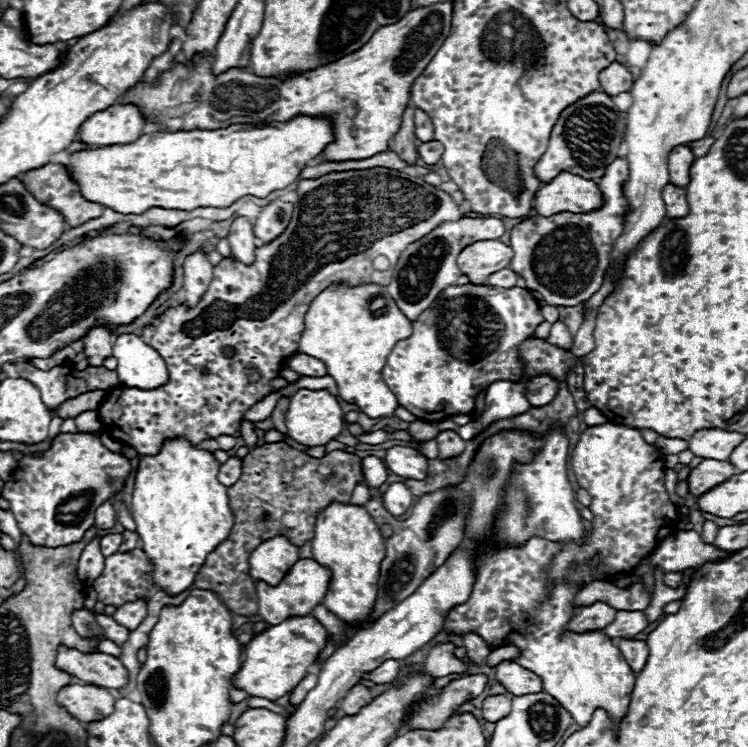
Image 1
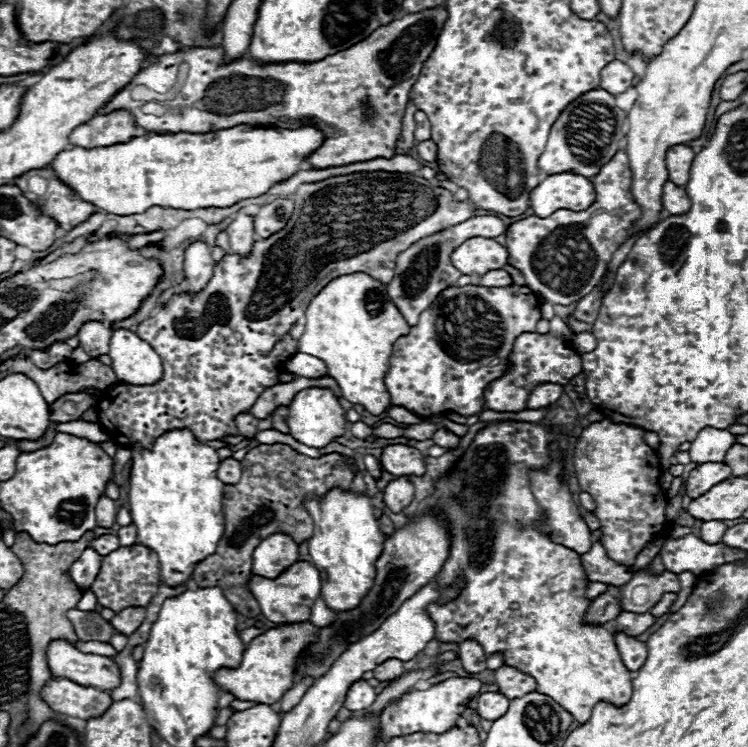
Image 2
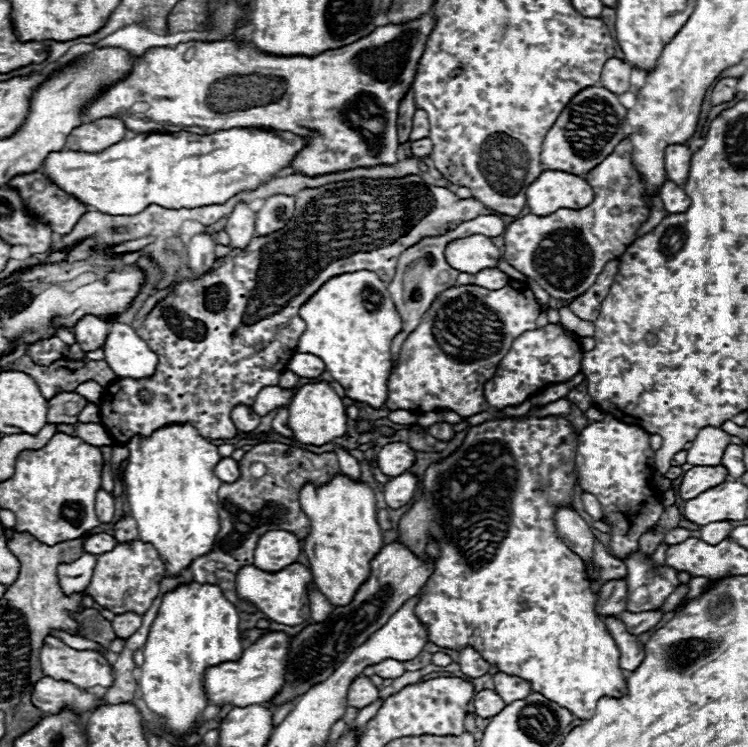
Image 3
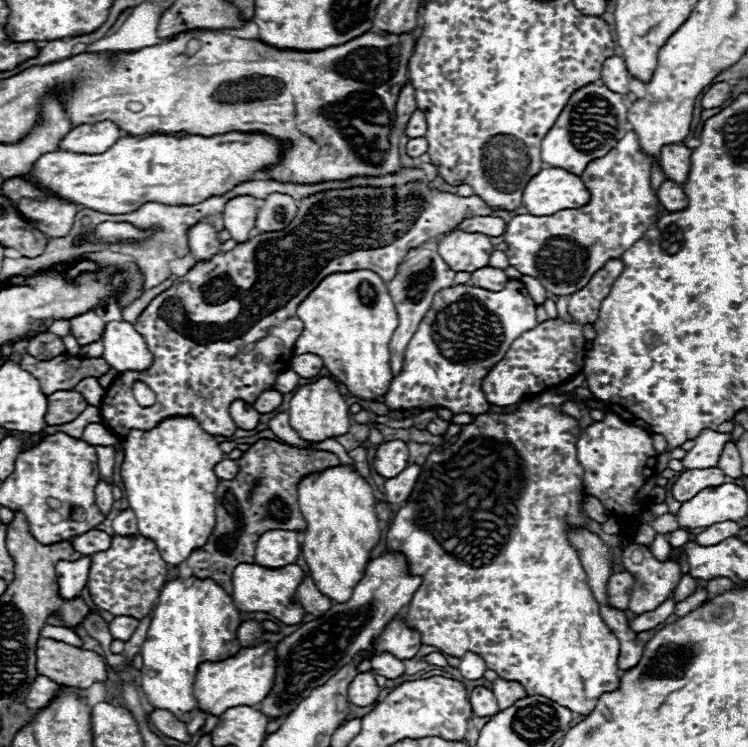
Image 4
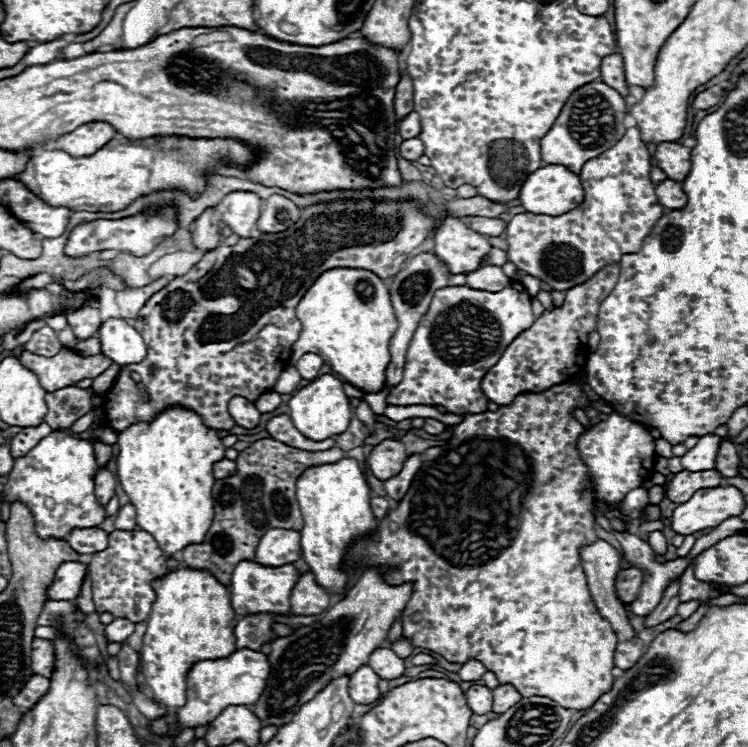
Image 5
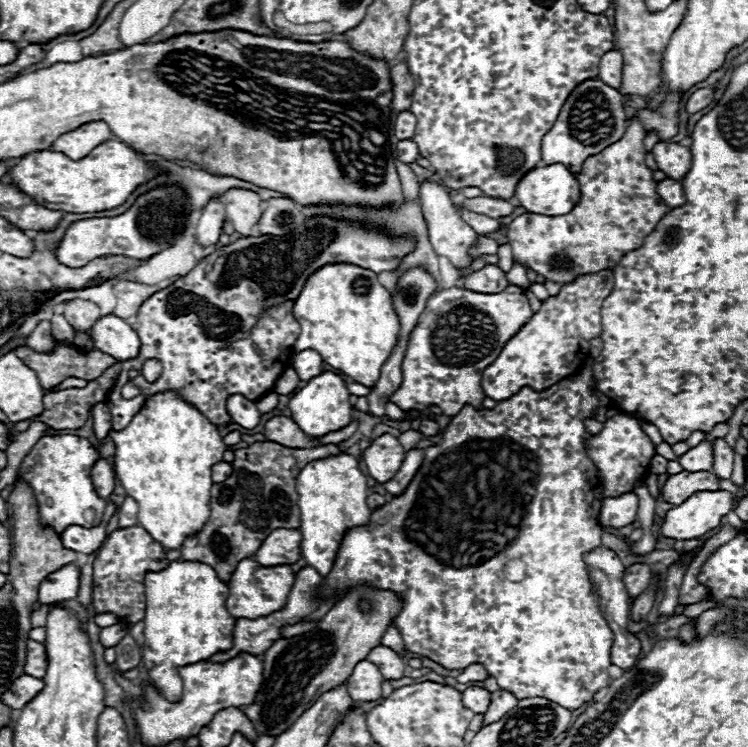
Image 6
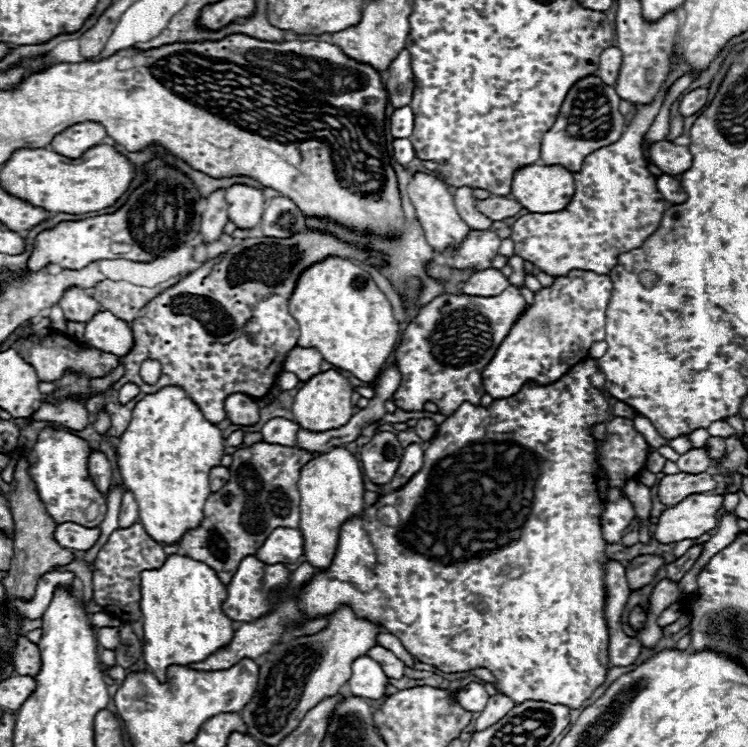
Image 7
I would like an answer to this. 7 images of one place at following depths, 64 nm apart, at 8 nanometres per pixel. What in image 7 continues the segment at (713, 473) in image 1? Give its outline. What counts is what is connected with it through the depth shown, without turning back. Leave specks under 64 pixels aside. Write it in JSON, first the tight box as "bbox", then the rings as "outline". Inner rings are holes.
{"bbox":[658,472,716,506],"outline":[[[708,472],[702,474],[668,474],[658,482],[658,500],[666,506],[676,506],[690,494],[702,494],[702,492],[712,492],[716,488],[714,476]]]}

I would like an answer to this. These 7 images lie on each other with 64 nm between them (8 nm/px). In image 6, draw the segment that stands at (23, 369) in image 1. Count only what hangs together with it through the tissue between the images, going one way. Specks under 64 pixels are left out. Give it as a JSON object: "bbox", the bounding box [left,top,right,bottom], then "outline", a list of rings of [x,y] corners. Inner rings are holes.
{"bbox":[16,342,118,388],"outline":[[[56,342],[54,350],[52,352],[36,352],[32,350],[30,346],[18,346],[16,350],[16,356],[26,364],[30,366],[32,370],[36,370],[36,376],[40,378],[40,384],[44,388],[52,388],[56,384],[60,384],[62,380],[66,380],[68,376],[74,376],[74,378],[82,378],[82,380],[94,380],[98,378],[104,370],[108,370],[110,366],[114,366],[118,360],[112,358],[110,354],[104,354],[100,350],[90,350],[90,352],[84,352],[72,344],[66,344],[66,342]]]}

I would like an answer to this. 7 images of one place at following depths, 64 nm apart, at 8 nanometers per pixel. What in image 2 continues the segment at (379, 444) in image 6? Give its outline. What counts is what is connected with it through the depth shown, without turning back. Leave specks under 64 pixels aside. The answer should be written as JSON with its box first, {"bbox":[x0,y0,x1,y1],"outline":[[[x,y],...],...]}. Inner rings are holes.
{"bbox":[380,444,424,476],"outline":[[[392,444],[382,450],[380,466],[384,472],[392,476],[410,476],[410,474],[424,474],[424,460],[416,448],[406,444]]]}

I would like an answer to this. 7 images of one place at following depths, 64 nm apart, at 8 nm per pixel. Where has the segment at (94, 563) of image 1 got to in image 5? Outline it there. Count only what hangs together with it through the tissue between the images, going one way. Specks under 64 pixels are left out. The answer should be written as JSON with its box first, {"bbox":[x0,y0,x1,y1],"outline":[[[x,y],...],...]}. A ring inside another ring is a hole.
{"bbox":[46,562,86,600],"outline":[[[64,562],[58,566],[54,582],[46,590],[48,600],[76,600],[86,576],[86,564]]]}

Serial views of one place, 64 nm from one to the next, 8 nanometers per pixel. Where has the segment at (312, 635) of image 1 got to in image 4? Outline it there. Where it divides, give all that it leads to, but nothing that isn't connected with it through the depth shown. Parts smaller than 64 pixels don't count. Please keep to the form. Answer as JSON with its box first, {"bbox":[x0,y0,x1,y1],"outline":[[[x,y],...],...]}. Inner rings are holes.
{"bbox":[192,642,276,716],"outline":[[[268,642],[254,648],[240,648],[236,656],[220,662],[202,662],[198,666],[192,688],[196,698],[194,710],[220,716],[224,714],[224,710],[232,706],[254,706],[262,702],[270,692],[274,684],[274,672],[276,672],[276,652]]]}

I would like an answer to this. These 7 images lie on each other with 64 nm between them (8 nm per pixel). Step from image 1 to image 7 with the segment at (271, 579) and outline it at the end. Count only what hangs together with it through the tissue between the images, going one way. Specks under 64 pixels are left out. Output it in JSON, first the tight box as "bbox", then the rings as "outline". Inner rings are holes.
{"bbox":[256,528,304,564],"outline":[[[276,528],[262,548],[256,552],[256,558],[264,564],[292,564],[304,554],[304,538],[296,528]]]}

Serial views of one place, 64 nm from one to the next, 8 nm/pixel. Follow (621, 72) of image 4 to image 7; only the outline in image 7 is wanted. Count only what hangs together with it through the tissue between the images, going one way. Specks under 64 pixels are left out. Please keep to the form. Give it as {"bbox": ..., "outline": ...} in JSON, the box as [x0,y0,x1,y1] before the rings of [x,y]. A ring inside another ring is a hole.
{"bbox":[598,46,622,86],"outline":[[[610,46],[608,50],[602,50],[600,54],[600,62],[598,62],[598,76],[614,86],[616,78],[618,78],[618,70],[620,70],[620,62],[622,62],[622,52],[616,46]]]}

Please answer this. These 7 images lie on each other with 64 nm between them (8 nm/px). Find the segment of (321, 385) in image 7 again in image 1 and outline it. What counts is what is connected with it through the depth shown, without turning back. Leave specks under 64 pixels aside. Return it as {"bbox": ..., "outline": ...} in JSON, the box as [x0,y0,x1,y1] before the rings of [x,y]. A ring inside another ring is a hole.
{"bbox":[286,390,344,446],"outline":[[[298,390],[292,398],[290,398],[290,408],[286,412],[286,426],[288,426],[288,436],[302,444],[302,446],[324,446],[330,440],[334,440],[338,434],[342,434],[344,430],[344,412],[336,400],[336,396],[332,396],[328,390]]]}

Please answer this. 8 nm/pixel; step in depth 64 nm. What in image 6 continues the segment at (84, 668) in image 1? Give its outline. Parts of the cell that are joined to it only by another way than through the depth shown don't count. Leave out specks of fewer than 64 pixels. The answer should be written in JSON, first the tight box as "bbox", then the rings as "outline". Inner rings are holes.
{"bbox":[24,640,46,678],"outline":[[[34,640],[26,642],[24,672],[32,674],[34,678],[42,678],[46,674],[46,648],[44,648],[44,644],[34,642]]]}

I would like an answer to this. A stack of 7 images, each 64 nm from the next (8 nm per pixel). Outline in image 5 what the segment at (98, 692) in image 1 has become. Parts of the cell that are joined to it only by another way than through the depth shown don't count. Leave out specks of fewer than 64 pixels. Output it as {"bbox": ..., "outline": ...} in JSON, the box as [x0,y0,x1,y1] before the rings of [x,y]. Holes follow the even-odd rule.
{"bbox":[12,676,50,710],"outline":[[[32,676],[24,684],[24,688],[20,690],[20,694],[12,698],[12,702],[16,702],[16,706],[28,710],[28,708],[32,708],[48,692],[48,686],[50,686],[48,678],[44,678],[44,676]]]}

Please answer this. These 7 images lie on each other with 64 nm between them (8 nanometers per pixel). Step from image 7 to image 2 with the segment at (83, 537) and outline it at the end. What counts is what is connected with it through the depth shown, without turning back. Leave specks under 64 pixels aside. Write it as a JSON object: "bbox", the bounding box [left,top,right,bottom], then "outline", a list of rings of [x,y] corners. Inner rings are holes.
{"bbox":[90,534,120,556],"outline":[[[104,534],[104,536],[98,536],[90,542],[90,548],[94,548],[100,556],[106,556],[110,552],[114,552],[116,548],[120,546],[118,542],[118,536],[110,536],[110,534]]]}

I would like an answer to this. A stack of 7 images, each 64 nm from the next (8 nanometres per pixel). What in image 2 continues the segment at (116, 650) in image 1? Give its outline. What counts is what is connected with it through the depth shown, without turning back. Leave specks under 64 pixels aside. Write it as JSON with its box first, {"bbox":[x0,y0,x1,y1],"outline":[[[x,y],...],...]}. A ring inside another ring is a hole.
{"bbox":[72,640,116,656],"outline":[[[78,640],[72,646],[76,646],[78,650],[84,650],[84,652],[90,652],[90,654],[104,654],[104,656],[116,654],[116,650],[106,642],[82,642],[82,640]]]}

